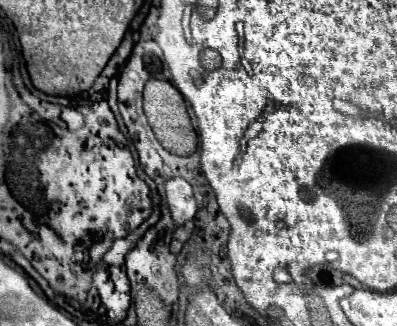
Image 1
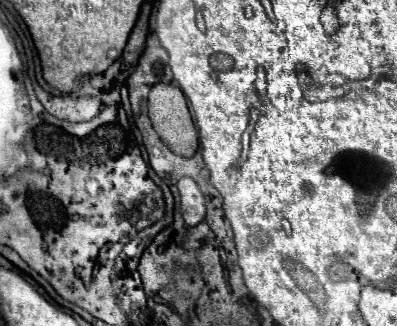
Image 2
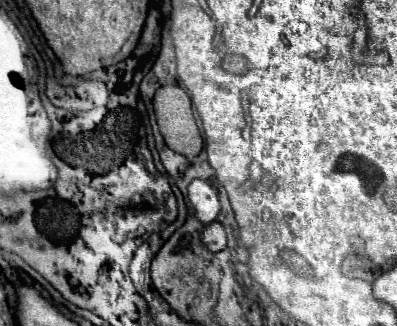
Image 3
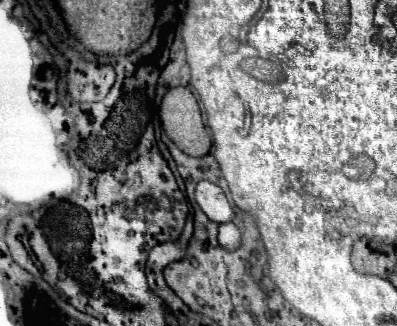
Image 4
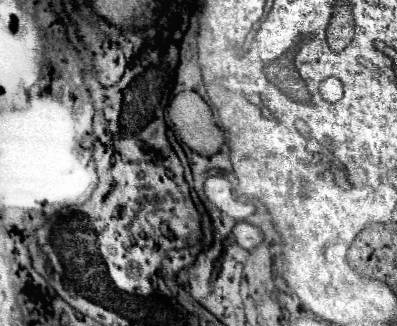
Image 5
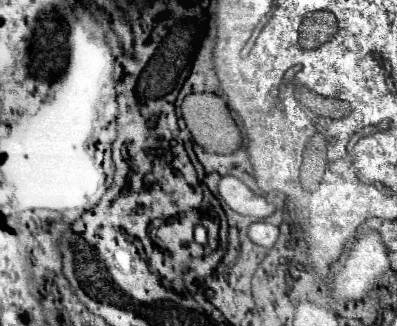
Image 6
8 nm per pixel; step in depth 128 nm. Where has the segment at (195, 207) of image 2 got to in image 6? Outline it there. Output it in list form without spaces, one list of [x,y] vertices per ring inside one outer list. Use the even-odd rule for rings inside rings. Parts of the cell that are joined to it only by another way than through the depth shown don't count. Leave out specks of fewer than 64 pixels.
[[[224,176],[218,182],[218,194],[224,198],[224,202],[242,216],[252,218],[266,218],[274,212],[274,206],[268,204],[260,194],[254,194],[248,190],[238,178]]]

